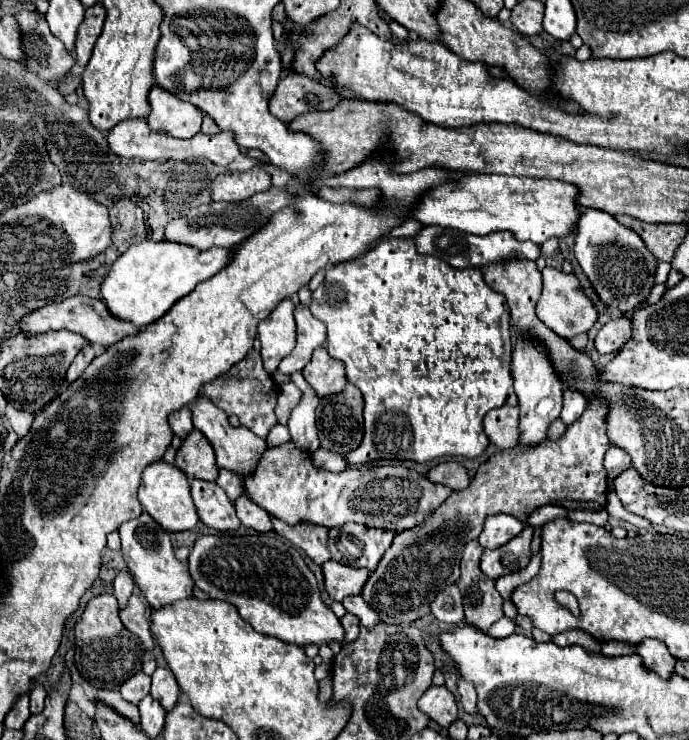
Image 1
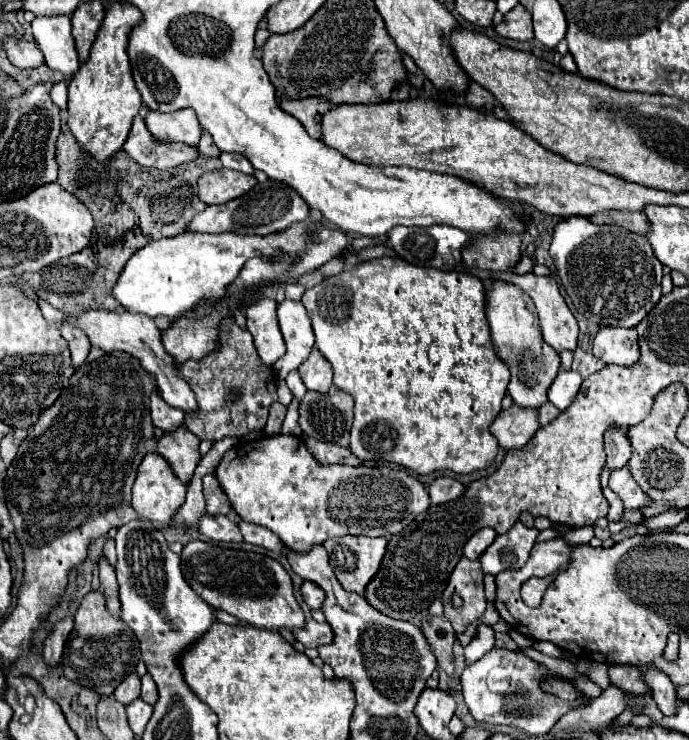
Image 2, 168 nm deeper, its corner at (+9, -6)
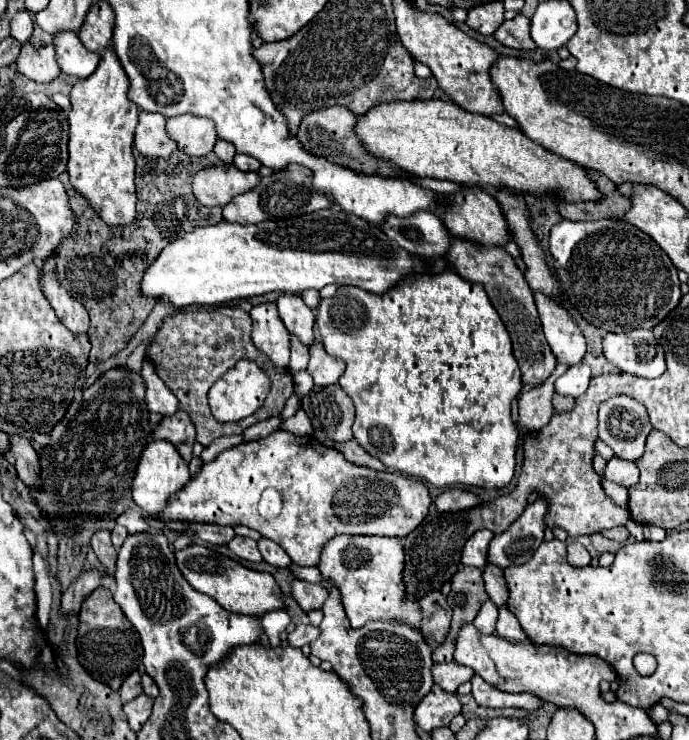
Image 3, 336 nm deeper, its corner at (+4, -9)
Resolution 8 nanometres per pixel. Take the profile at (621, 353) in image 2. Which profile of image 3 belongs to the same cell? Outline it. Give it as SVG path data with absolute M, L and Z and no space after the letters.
M631 329L627 333L607 333L603 337L605 359L623 373L637 377L659 377L665 371L663 347L647 329Z

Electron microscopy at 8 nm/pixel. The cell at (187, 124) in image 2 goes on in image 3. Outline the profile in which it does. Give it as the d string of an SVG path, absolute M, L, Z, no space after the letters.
M191 113L167 119L165 127L169 137L187 155L195 155L195 157L207 155L213 151L213 145L217 141L215 127L211 127L209 119L203 119Z

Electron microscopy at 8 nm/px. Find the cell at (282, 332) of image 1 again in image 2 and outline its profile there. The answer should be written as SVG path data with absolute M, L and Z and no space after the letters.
M264 298L246 310L246 326L254 336L256 350L264 364L274 364L286 354L286 344L276 320L276 300Z

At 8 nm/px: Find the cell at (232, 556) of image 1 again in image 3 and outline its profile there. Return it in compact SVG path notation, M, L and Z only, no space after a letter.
M189 545L187 549L177 551L175 557L177 557L177 567L181 569L183 577L191 583L191 587L201 593L207 593L227 611L261 619L269 611L285 609L283 593L271 573L247 569L239 561L225 557L221 553L215 553L203 545Z

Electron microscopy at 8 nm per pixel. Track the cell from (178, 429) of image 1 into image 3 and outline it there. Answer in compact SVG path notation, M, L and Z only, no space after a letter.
M143 363L141 371L145 385L147 385L147 407L153 413L159 413L161 417L171 417L179 411L179 401L173 395L173 391L159 379L151 363Z

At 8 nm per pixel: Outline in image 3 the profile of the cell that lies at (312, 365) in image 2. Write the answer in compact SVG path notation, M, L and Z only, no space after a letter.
M315 341L309 351L311 351L311 361L309 361L307 373L313 377L315 385L325 387L325 385L337 383L339 375L343 373L343 361L327 355L327 351L319 341Z

